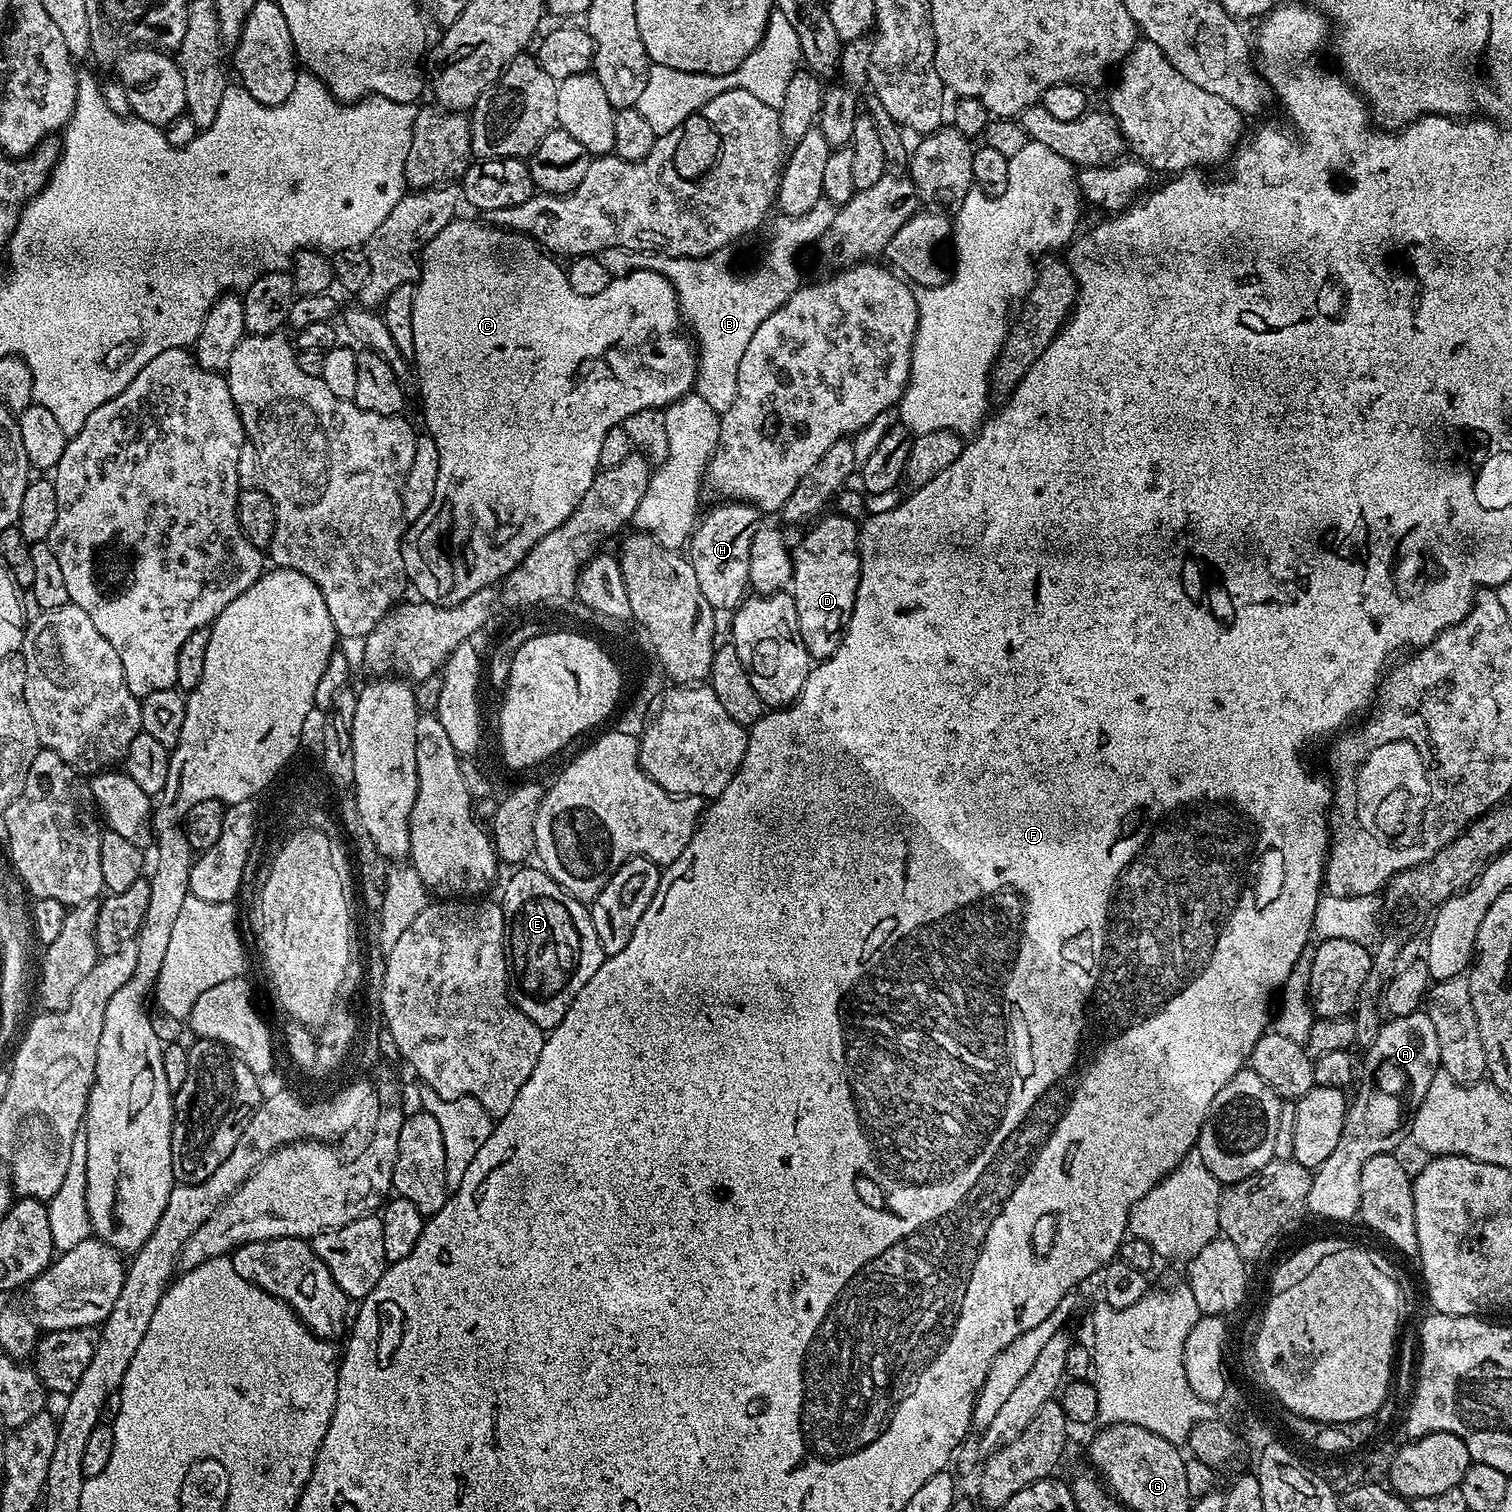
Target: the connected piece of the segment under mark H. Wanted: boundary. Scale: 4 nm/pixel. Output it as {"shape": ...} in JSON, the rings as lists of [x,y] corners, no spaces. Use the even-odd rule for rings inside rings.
{"shape":[[[720,502],[717,508],[706,512],[693,531],[690,559],[706,602],[721,613],[731,613],[744,603],[750,588],[750,546],[754,534],[762,526],[762,513],[755,504],[739,502]]]}

